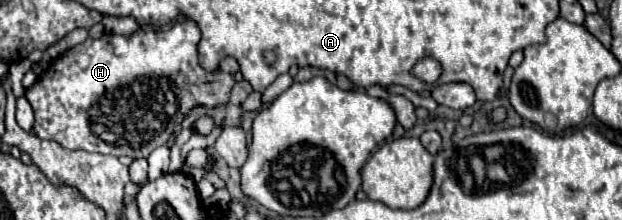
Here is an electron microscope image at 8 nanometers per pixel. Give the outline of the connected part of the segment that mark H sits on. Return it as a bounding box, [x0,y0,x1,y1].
[25,20,235,158]

